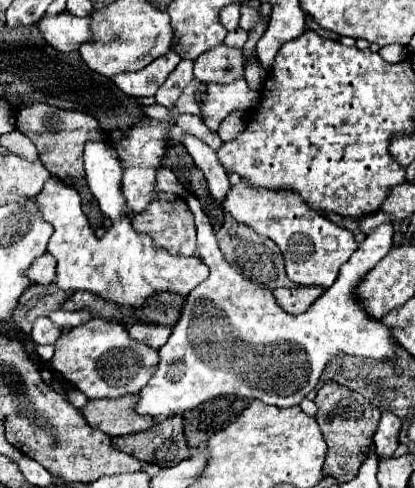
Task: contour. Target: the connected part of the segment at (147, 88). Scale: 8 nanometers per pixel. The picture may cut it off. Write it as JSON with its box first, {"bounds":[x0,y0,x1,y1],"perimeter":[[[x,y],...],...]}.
{"bounds":[114,50,180,96],"perimeter":[[[170,50],[152,64],[136,72],[122,72],[114,76],[114,84],[128,96],[154,96],[156,90],[166,82],[168,74],[178,66],[180,56]]]}

